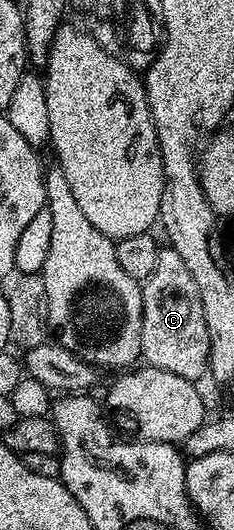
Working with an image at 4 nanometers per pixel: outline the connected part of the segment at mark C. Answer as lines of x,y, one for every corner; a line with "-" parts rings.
169,245
160,246
157,269
142,280
143,316
141,317
141,359
148,367
165,369
199,381
208,374
211,365
211,338
205,325
205,309
201,307
201,293
193,281
185,261

